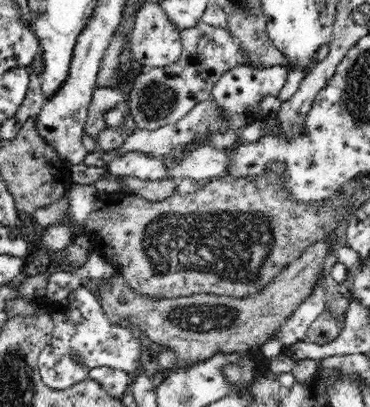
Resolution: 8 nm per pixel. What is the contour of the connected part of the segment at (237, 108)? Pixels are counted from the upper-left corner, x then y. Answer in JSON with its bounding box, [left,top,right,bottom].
[168,64,288,159]

